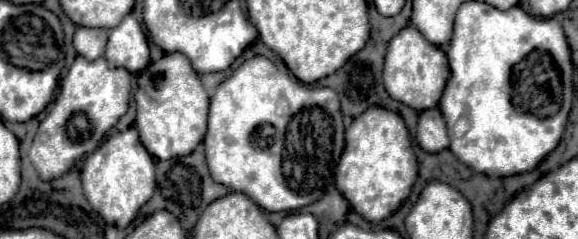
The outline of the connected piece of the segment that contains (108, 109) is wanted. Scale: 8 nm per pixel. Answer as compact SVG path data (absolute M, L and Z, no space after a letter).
M77 55L69 73L61 81L61 93L55 101L55 107L41 121L33 147L29 149L29 159L39 179L51 181L53 177L65 175L83 155L97 149L105 133L127 113L129 91L131 73L127 69L109 69L103 57L87 61L85 57Z

